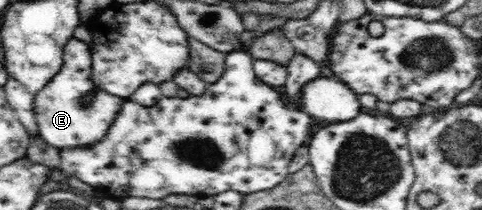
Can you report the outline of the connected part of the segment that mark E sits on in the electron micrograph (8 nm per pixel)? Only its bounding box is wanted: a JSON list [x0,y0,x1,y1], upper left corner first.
[34,37,125,148]

